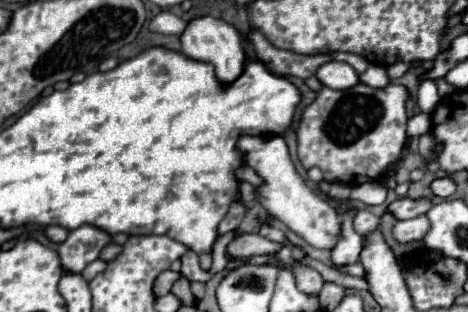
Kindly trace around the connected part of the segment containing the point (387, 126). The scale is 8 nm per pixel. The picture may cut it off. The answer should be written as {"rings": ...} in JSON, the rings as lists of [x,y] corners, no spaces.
{"rings":[[[362,82],[348,90],[322,88],[316,92],[314,102],[304,108],[296,130],[298,158],[302,166],[318,166],[328,184],[342,182],[360,186],[380,178],[386,168],[398,160],[406,142],[406,96],[408,90],[398,84],[388,84],[376,90]]]}

